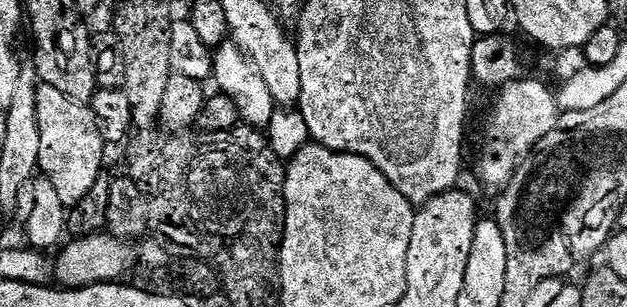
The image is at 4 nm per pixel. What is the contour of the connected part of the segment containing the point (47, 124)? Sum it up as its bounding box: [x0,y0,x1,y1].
[35,85,105,207]

